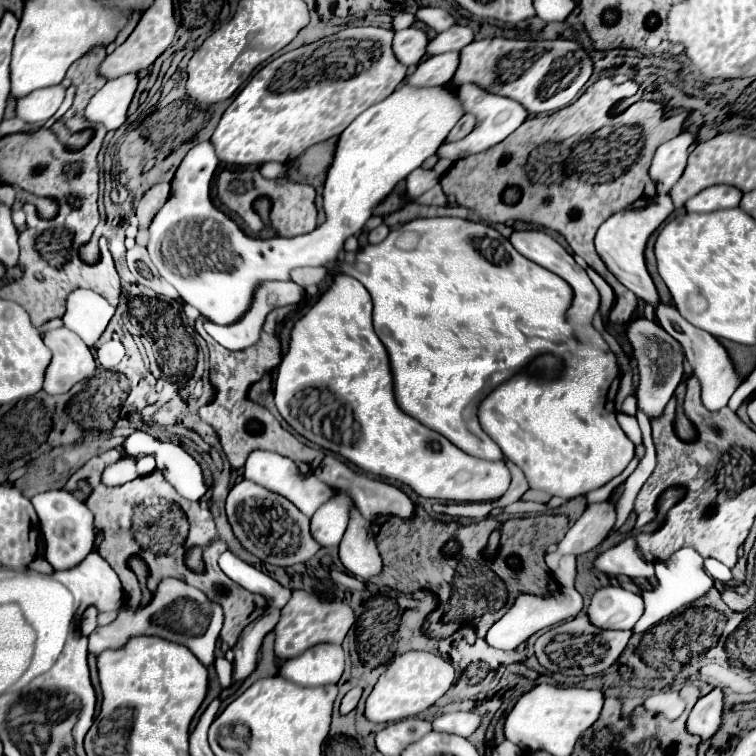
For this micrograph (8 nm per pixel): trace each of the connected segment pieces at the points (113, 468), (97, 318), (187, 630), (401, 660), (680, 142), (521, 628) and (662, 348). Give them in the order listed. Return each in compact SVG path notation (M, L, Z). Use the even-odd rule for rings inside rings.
M124 454L120 460L108 464L102 470L100 482L104 486L120 486L120 484L124 484L128 480L134 480L136 476L138 476L138 472L136 472L136 458Z
M74 290L68 296L66 314L62 318L64 326L80 334L80 338L92 348L106 330L114 312L116 308L94 290Z
M164 578L158 584L150 604L136 606L136 608L122 604L114 622L106 626L98 626L94 634L90 634L88 638L90 640L88 650L98 656L104 650L116 650L124 646L130 638L160 636L190 648L204 666L214 666L214 650L216 650L216 640L222 630L222 624L224 624L224 612L218 602L212 602L202 590L186 584L184 580Z
M420 650L406 652L394 658L386 668L386 672L380 676L378 684L374 686L372 694L366 700L364 714L370 722L398 722L416 716L446 694L446 690L454 682L454 676L456 676L454 666L448 660L432 652L420 652Z
M688 130L678 134L676 138L664 142L650 166L650 176L656 180L658 194L668 194L668 190L678 182L686 168L686 158L688 158L688 148L694 144L696 136Z
M574 587L559 588L557 591L561 590L562 594L548 594L548 596L540 596L538 600L534 600L534 596L530 596L530 594L520 594L516 598L516 602L512 604L512 608L488 630L486 642L494 648L500 648L500 650L514 650L524 640L528 640L534 632L574 618L584 606L583 598Z
M646 318L630 322L626 338L632 346L632 356L638 360L638 368L640 368L640 386L636 392L638 410L644 410L650 418L656 418L662 414L664 406L668 404L676 386L682 380L682 368L680 366L683 366L684 369L683 356L676 340L659 324L652 324ZM668 343L673 345L675 350L672 350L672 346L668 346Z

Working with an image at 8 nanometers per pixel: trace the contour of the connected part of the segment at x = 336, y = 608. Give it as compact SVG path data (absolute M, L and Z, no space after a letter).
M294 590L288 604L282 608L280 622L274 628L274 634L276 634L276 644L274 644L276 658L280 658L280 660L296 658L304 650L308 650L308 648L312 648L312 646L316 646L320 642L342 644L346 632L352 628L354 622L356 622L354 610L348 604L320 600L316 594L310 594L306 590Z

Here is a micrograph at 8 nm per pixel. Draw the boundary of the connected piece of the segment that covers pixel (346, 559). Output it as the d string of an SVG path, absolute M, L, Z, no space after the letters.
M353 507L344 538L340 542L340 560L356 576L370 580L382 572L382 556L376 548L371 523Z

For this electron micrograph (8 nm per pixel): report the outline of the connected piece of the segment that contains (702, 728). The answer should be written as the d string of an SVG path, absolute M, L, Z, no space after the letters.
M718 686L712 688L708 694L698 698L686 720L686 730L690 734L696 734L702 742L710 740L722 726L722 698L722 690Z

